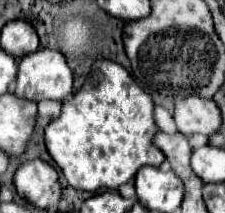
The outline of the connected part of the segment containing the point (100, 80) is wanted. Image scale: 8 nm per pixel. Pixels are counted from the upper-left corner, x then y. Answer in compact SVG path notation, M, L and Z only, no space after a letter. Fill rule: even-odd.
M96 61L80 87L80 91L62 105L60 117L50 121L44 129L46 149L62 169L64 177L74 189L96 193L98 189L118 189L122 183L132 181L136 171L144 165L160 167L164 155L158 147L154 147L152 137L156 135L158 127L154 123L154 101L142 87L130 77L130 73L114 63L114 61Z

